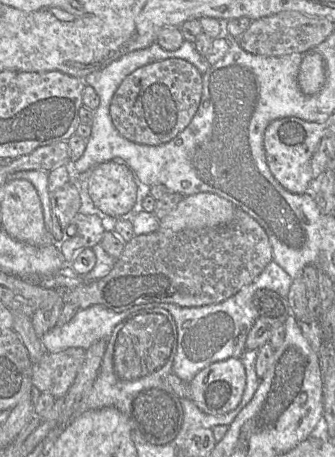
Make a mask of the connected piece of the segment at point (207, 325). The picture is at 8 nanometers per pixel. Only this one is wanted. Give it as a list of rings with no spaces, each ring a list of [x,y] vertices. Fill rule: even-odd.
[[[271,261],[252,284],[245,286],[236,295],[221,303],[182,307],[173,303],[153,302],[139,307],[160,307],[172,315],[177,328],[177,351],[173,360],[172,373],[183,382],[189,383],[198,372],[214,362],[231,357],[241,358],[246,351],[245,343],[248,333],[259,318],[253,304],[254,293],[259,289],[269,289],[287,298],[292,281],[285,270],[276,262]]]

